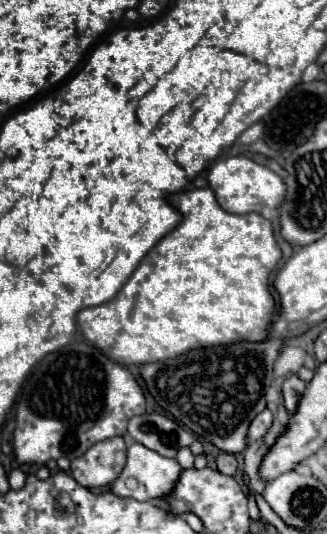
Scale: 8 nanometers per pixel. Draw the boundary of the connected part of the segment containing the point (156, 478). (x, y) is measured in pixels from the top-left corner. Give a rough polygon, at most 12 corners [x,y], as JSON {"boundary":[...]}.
{"boundary":[[133,442],[109,486],[115,496],[157,500],[171,492],[181,466]]}

